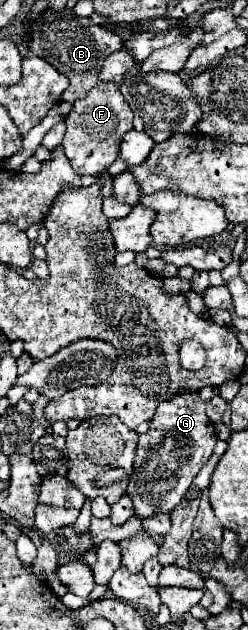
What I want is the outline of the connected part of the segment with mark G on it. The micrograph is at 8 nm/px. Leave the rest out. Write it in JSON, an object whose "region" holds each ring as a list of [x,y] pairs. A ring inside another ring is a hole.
{"region":[[[182,389],[170,401],[160,403],[156,415],[150,421],[148,433],[140,435],[134,471],[126,489],[126,495],[134,503],[136,515],[152,517],[158,513],[170,513],[178,505],[178,499],[182,499],[182,495],[192,485],[194,475],[210,457],[214,443],[214,425],[210,423],[204,411],[204,401],[196,391]]]}

